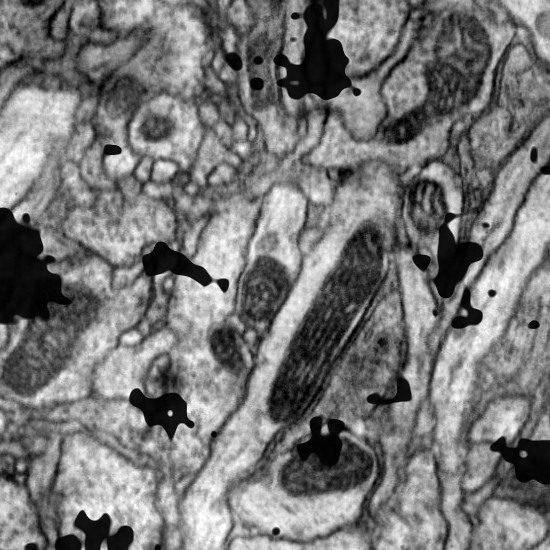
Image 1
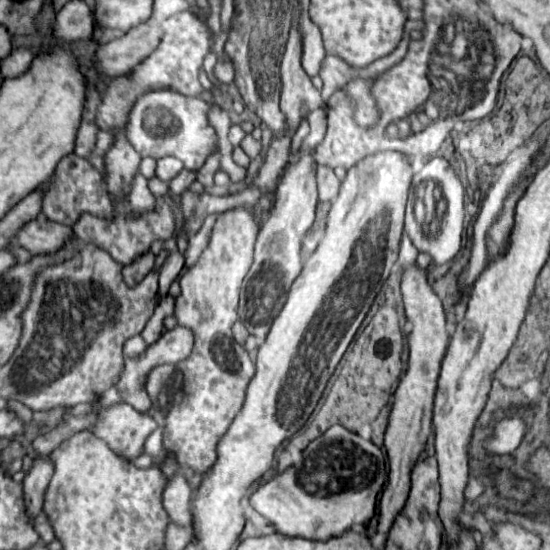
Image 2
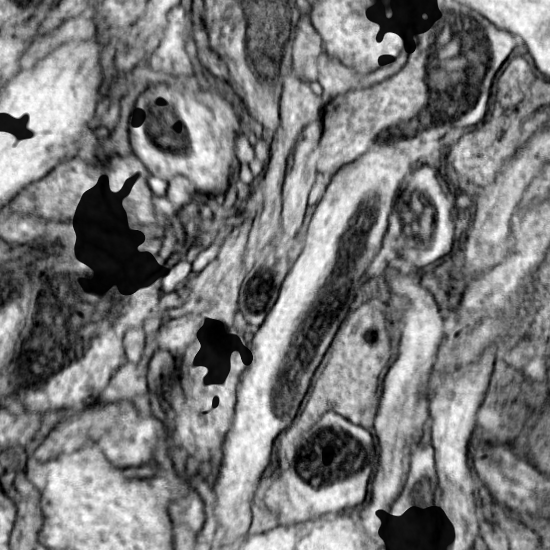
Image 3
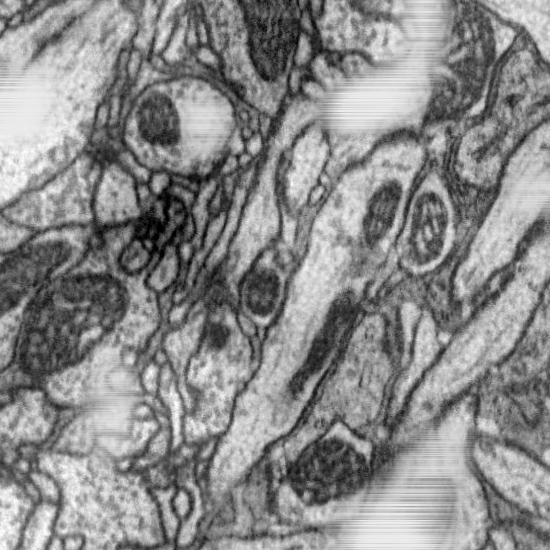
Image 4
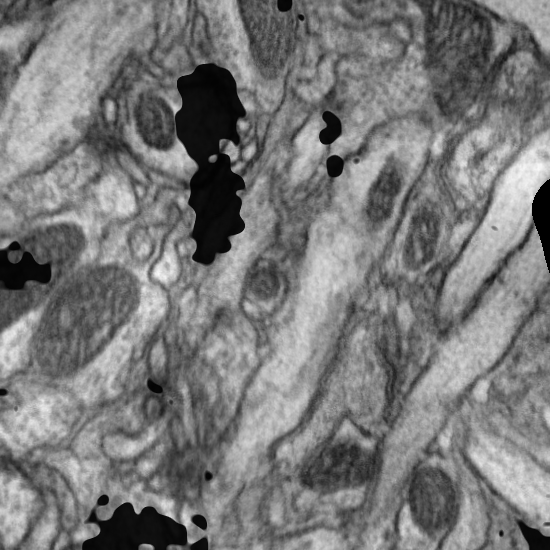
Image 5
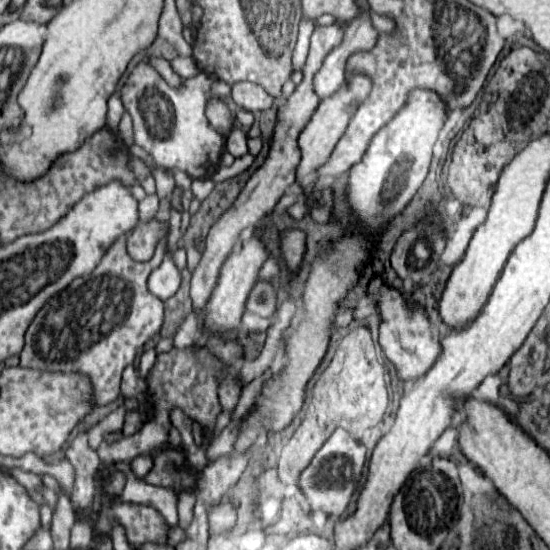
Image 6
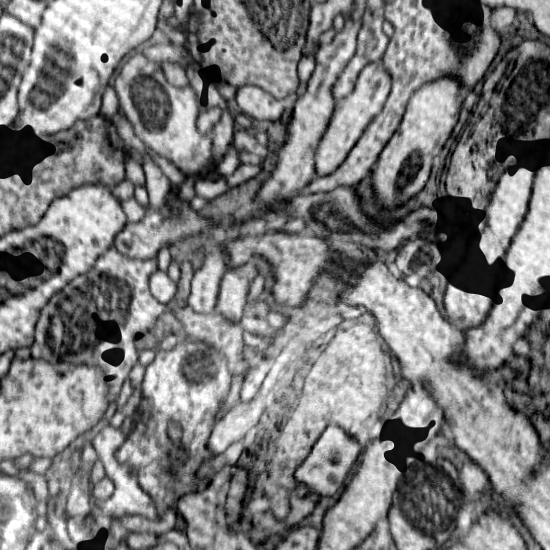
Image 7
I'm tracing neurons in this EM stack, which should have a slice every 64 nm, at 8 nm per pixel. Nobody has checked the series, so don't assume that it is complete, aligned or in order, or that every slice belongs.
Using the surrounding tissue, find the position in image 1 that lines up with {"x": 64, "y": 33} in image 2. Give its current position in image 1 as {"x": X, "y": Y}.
{"x": 75, "y": 36}

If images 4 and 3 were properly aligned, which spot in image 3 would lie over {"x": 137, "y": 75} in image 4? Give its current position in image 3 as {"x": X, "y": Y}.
{"x": 134, "y": 75}

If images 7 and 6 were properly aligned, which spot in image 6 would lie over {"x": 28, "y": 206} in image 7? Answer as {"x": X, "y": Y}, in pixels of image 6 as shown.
{"x": 40, "y": 216}

